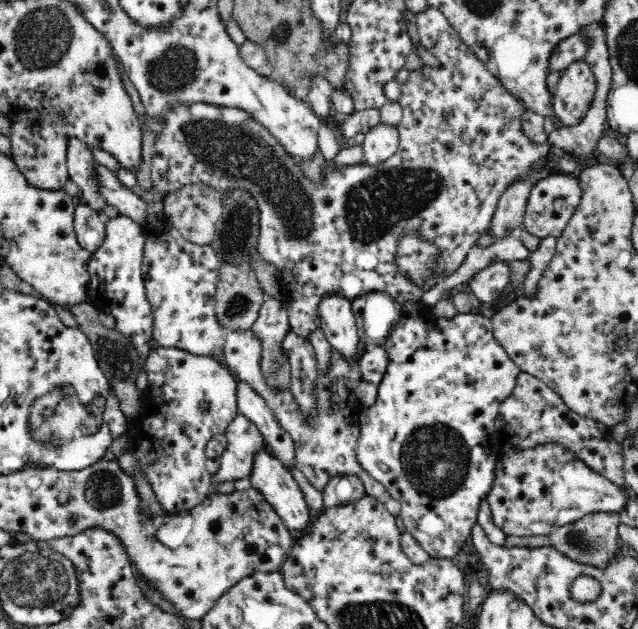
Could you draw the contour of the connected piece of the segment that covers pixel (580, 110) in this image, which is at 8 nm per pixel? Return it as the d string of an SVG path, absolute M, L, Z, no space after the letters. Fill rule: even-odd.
M585 61L571 63L553 87L553 109L567 126L581 123L596 92L594 73Z

